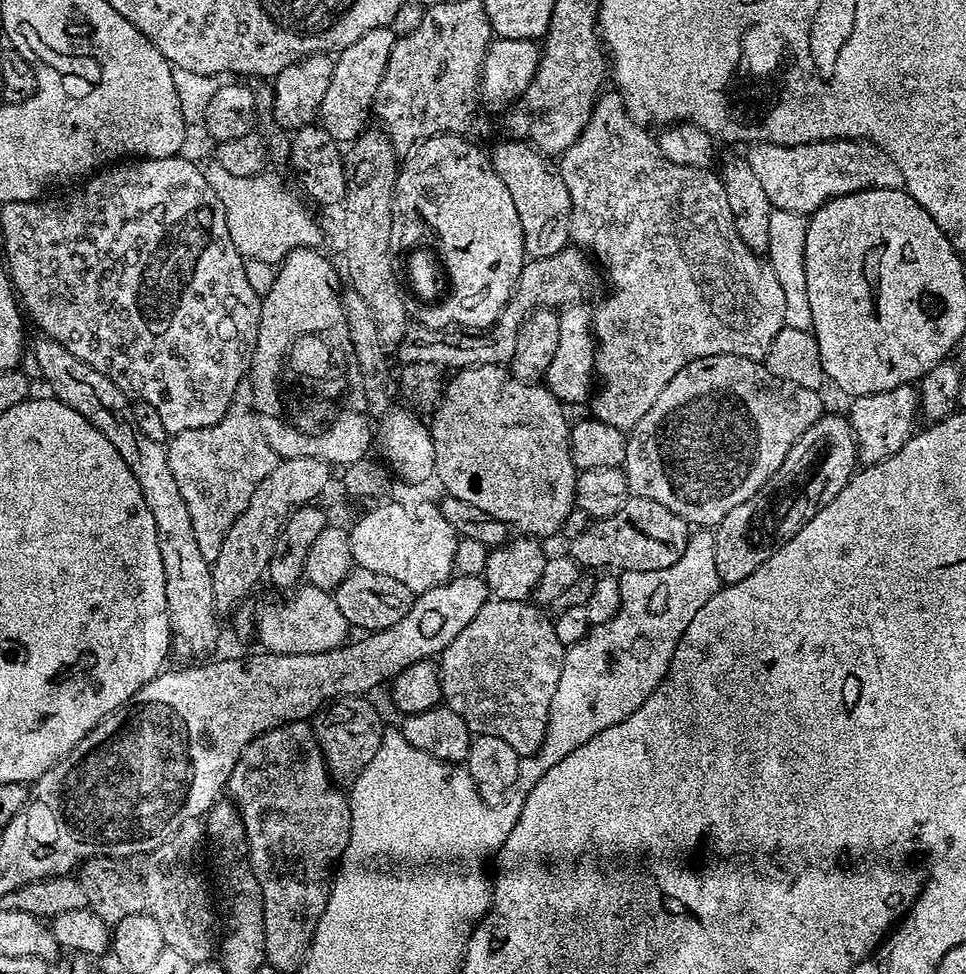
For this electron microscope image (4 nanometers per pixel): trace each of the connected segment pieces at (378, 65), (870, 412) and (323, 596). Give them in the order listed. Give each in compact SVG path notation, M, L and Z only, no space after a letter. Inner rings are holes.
M391 27L375 28L362 34L358 42L346 46L335 57L334 74L330 74L330 86L326 90L326 98L322 98L318 117L320 127L328 131L330 138L337 142L354 142L369 127L368 116L370 120L374 112L378 82L382 82L390 50L397 38Z
M903 384L894 386L894 390L858 396L849 404L852 405L846 409L846 415L856 436L856 451L861 465L877 464L890 458L917 431L920 397L913 385Z
M304 582L292 594L289 600L268 604L255 613L254 636L260 639L261 649L278 654L318 654L339 648L349 639L350 625L342 618L331 591Z

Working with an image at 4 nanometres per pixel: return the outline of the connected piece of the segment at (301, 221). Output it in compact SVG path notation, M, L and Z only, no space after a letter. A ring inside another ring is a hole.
M215 158L203 160L199 166L202 178L210 182L214 194L218 194L222 202L230 238L241 256L276 266L295 248L316 248L319 245L320 228L315 218L284 189L283 182L275 180L272 174L237 178L223 166L218 166Z

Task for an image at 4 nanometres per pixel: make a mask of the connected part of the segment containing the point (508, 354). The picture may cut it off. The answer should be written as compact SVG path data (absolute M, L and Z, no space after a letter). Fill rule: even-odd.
M579 247L563 248L558 254L541 260L529 259L518 278L502 314L492 323L491 328L479 334L461 334L456 330L427 328L424 324L413 323L406 330L398 346L401 365L430 362L445 370L475 368L478 364L511 365L514 358L514 346L518 342L518 330L524 317L533 308L559 309L579 301L584 292L584 256Z

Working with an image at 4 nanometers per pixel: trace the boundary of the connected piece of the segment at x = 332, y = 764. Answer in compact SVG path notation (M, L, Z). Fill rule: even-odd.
M341 696L327 704L316 713L311 721L312 731L320 743L320 753L324 756L324 765L328 767L328 775L340 786L351 785L352 781L370 766L370 758L378 754L378 746L382 742L382 734L386 727L385 721L380 721L380 712L364 696Z

